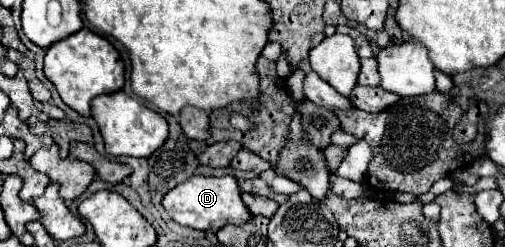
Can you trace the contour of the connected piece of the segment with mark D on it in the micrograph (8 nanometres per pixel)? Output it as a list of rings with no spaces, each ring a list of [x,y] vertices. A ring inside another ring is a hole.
[[[193,175],[191,179],[183,181],[181,185],[173,187],[165,197],[163,197],[163,207],[169,213],[173,221],[177,221],[183,227],[191,229],[221,229],[225,225],[245,225],[251,219],[249,209],[241,201],[241,189],[231,175],[223,177],[203,177],[203,175]]]

